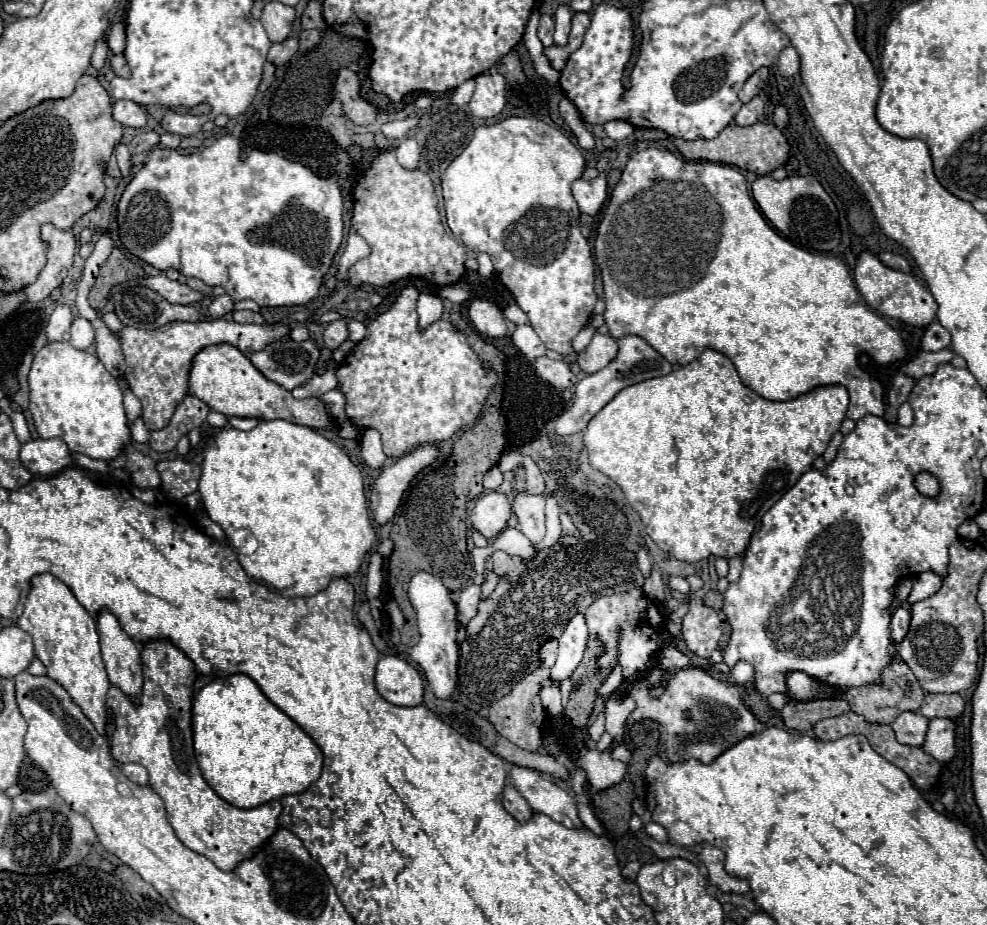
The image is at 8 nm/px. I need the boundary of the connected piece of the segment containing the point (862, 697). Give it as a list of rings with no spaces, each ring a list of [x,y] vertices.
[[[892,661],[890,665],[886,665],[882,669],[880,681],[870,683],[870,685],[862,685],[862,687],[852,687],[852,689],[846,691],[850,709],[858,715],[864,715],[866,721],[880,723],[880,725],[892,723],[904,711],[914,711],[916,713],[922,705],[924,695],[926,695],[924,689],[920,687],[918,679],[914,677],[914,673],[910,671],[910,667],[904,661]]]

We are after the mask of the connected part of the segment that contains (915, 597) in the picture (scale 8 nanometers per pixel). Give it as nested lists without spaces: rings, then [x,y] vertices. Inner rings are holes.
[[[920,573],[914,579],[914,589],[908,597],[908,603],[916,603],[916,601],[932,597],[940,589],[940,585],[942,585],[942,579],[936,573]]]

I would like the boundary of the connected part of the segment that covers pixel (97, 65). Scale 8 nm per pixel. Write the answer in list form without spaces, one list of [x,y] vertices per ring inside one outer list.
[[[102,39],[102,41],[98,41],[96,51],[94,51],[94,55],[92,55],[92,67],[94,67],[96,71],[100,71],[100,69],[104,67],[106,59],[108,59],[108,47],[106,47],[106,41]]]

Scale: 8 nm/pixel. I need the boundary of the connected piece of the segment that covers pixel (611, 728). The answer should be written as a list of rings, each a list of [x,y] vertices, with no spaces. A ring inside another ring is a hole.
[[[610,699],[606,703],[606,731],[612,737],[612,743],[606,749],[606,753],[610,753],[618,745],[618,741],[622,739],[622,735],[624,735],[624,723],[626,723],[626,719],[630,717],[630,713],[634,709],[636,709],[634,699],[622,699],[622,701]]]

